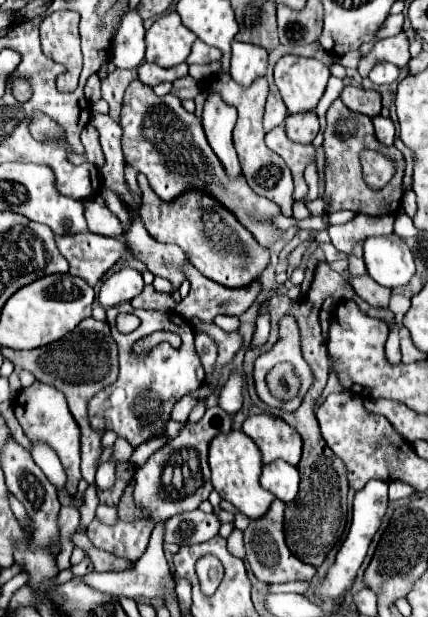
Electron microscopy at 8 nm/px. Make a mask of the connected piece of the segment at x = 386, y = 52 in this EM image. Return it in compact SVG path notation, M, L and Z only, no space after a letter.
M399 33L395 37L379 39L373 45L373 49L359 61L357 69L359 69L361 77L367 77L377 61L389 61L389 63L395 63L395 65L407 65L409 59L411 59L409 41L407 41L405 33Z

